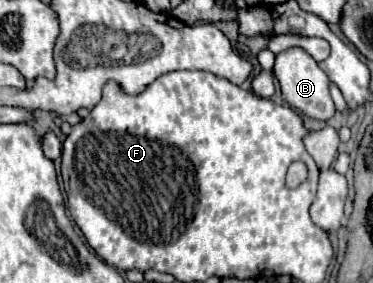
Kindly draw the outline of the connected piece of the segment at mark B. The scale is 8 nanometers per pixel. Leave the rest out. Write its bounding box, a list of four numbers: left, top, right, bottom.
[274,47,336,121]

